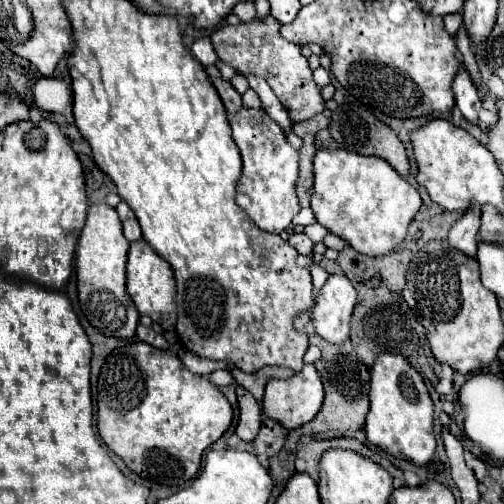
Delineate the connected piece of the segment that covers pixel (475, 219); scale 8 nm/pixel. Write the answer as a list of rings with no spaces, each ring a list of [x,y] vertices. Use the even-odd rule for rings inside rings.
[[[474,206],[452,226],[448,234],[448,246],[462,252],[464,256],[474,258],[478,248],[478,230],[480,230],[480,208]]]

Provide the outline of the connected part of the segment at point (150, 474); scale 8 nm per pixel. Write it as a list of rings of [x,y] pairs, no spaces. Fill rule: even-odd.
[[[130,342],[116,348],[104,362],[98,376],[98,432],[106,446],[118,454],[130,470],[162,484],[182,486],[200,470],[202,452],[214,444],[232,424],[232,406],[222,392],[204,376],[192,374],[176,354],[154,348],[146,342]]]

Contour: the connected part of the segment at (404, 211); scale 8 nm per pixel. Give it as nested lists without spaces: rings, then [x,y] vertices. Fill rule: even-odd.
[[[320,150],[314,156],[314,188],[312,188],[312,198],[310,198],[312,210],[316,220],[328,228],[332,234],[340,236],[350,244],[356,252],[362,252],[366,256],[382,256],[390,254],[406,236],[406,228],[420,210],[420,194],[414,186],[410,186],[386,160],[374,158],[374,156],[358,156],[346,150],[338,152],[326,152]]]

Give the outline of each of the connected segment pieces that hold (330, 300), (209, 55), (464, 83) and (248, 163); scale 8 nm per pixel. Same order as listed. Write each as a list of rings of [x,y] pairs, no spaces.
[[[330,276],[316,296],[312,324],[318,336],[330,344],[350,340],[350,318],[356,306],[356,290],[346,276]]]
[[[198,38],[190,48],[190,54],[202,64],[202,66],[210,66],[210,64],[218,64],[218,54],[214,52],[214,48],[210,38]]]
[[[460,68],[454,84],[452,84],[452,90],[456,94],[456,106],[460,108],[462,116],[470,122],[470,124],[478,124],[478,110],[482,108],[482,102],[478,98],[478,90],[476,86],[472,84],[468,72],[464,68]]]
[[[242,106],[236,114],[228,116],[228,122],[232,128],[232,138],[240,148],[244,160],[242,176],[238,180],[236,204],[244,208],[244,212],[260,230],[280,234],[300,212],[300,202],[296,194],[300,174],[300,148],[294,148],[288,142],[282,126],[266,112],[264,106]]]

